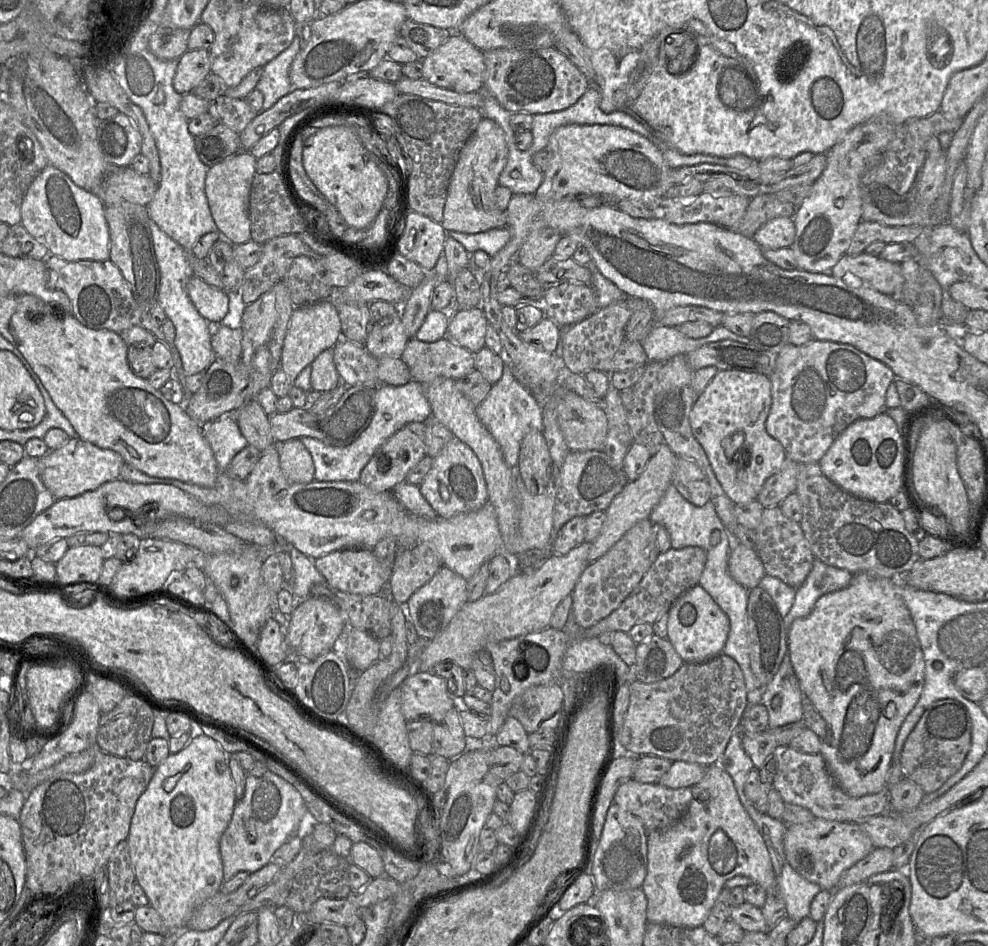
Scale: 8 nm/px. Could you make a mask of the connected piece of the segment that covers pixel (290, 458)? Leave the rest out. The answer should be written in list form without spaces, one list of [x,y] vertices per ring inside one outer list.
[[[299,438],[276,444],[280,468],[287,480],[304,484],[314,481],[315,466],[312,456]]]

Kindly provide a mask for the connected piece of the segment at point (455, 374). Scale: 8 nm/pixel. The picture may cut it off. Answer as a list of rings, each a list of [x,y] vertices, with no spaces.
[[[411,337],[400,358],[407,365],[413,380],[427,383],[438,377],[447,377],[453,380],[463,378],[475,369],[474,354],[447,337],[430,343]]]

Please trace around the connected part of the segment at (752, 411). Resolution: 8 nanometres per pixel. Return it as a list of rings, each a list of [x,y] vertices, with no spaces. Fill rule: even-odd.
[[[720,370],[703,392],[697,395],[690,412],[689,422],[692,434],[703,448],[722,489],[735,504],[746,504],[756,500],[767,478],[779,471],[786,459],[786,453],[781,443],[771,437],[765,430],[771,402],[771,382],[769,377],[739,370]],[[727,434],[737,434],[737,436],[742,435],[744,437],[742,442],[746,454],[745,460],[740,467],[735,467],[725,455],[723,442],[733,436]]]

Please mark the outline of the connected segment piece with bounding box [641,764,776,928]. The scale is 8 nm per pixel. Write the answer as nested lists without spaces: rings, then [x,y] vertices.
[[[721,764],[706,766],[704,777],[691,787],[691,791],[692,799],[689,803],[686,813],[680,820],[667,828],[647,833],[647,873],[641,887],[647,899],[647,923],[666,924],[683,928],[694,928],[701,926],[721,889],[725,887],[725,882],[735,876],[749,877],[752,879],[753,883],[757,883],[762,886],[766,890],[767,894],[768,892],[776,892],[776,879],[769,852],[757,826],[741,803],[733,779],[728,772],[721,766]]]

